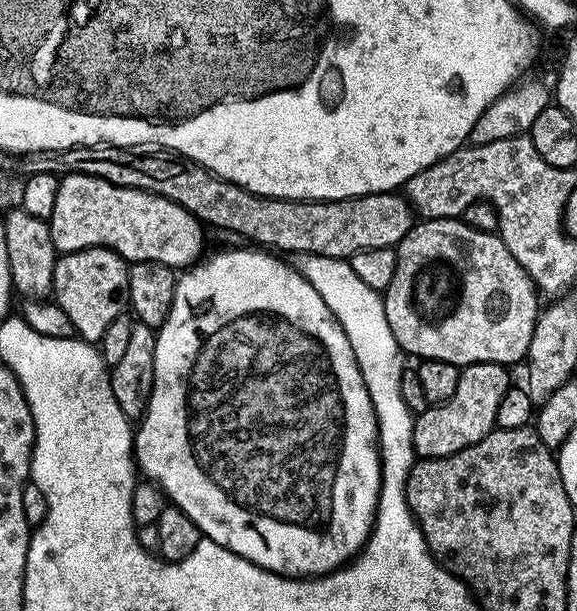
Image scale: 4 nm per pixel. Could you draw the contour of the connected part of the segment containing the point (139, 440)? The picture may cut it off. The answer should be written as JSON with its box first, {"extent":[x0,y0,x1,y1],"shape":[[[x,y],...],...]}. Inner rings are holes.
{"extent":[134,247,382,579],"shape":[[[258,247],[246,248],[250,249],[226,249],[223,253],[214,253],[210,258],[207,256],[205,259],[189,266],[178,277],[176,295],[172,299],[172,311],[168,311],[168,319],[158,328],[154,338],[154,382],[152,383],[152,395],[148,399],[146,414],[140,418],[136,425],[134,460],[141,476],[143,473],[148,480],[158,481],[159,487],[170,496],[167,498],[169,498],[172,504],[180,507],[184,511],[184,515],[188,515],[188,519],[192,519],[192,523],[196,523],[196,527],[202,532],[203,538],[220,543],[232,550],[236,555],[256,563],[261,569],[278,573],[282,577],[301,577],[303,579],[307,577],[321,577],[323,573],[333,573],[335,569],[341,569],[347,563],[353,561],[357,557],[358,552],[362,550],[366,540],[370,538],[370,529],[374,525],[374,514],[378,512],[378,492],[382,486],[382,463],[378,456],[376,444],[378,439],[378,421],[374,417],[372,399],[364,387],[364,379],[360,375],[360,367],[356,363],[356,355],[348,343],[348,335],[344,335],[340,323],[334,318],[332,311],[328,311],[324,299],[320,299],[320,295],[316,295],[316,287],[312,287],[312,283],[305,281],[294,270],[293,265],[287,263],[281,256],[275,255],[270,251],[263,251]]]}

